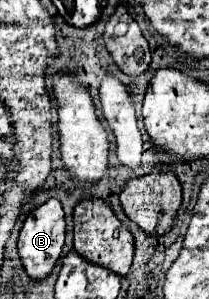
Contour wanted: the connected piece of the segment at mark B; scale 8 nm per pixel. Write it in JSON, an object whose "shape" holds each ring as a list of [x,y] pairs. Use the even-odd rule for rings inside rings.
{"shape":[[[58,199],[46,201],[42,207],[34,209],[26,217],[24,227],[20,231],[20,237],[18,237],[18,253],[20,253],[20,259],[22,259],[22,265],[24,265],[26,273],[32,279],[42,281],[54,271],[54,267],[58,263],[58,257],[62,253],[62,247],[64,247],[64,233],[66,233],[64,211],[62,211],[62,205],[60,205]]]}

